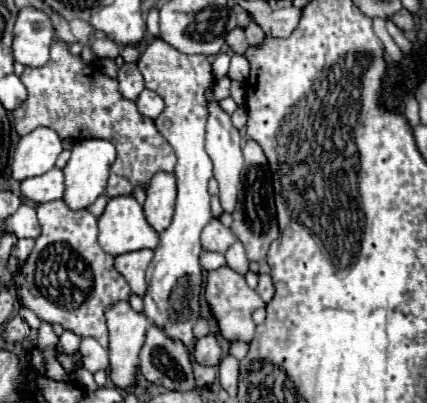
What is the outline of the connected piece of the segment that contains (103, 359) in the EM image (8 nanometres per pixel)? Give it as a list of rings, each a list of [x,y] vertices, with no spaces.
[[[83,338],[81,340],[81,364],[89,370],[89,372],[97,372],[97,370],[107,370],[109,366],[109,358],[107,358],[107,350],[101,348],[101,344],[93,338]]]

